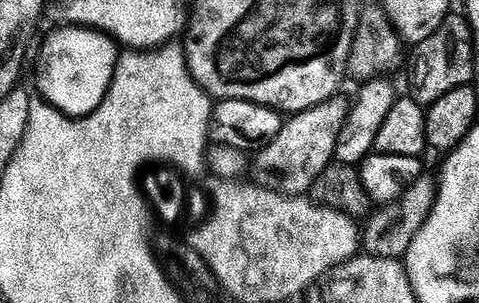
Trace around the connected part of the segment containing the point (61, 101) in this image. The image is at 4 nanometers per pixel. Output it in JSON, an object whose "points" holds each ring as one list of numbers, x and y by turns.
{"points":[[82,26,56,28,40,50,40,67,36,70,39,97,70,118,84,118,102,104,114,80,118,46,107,34]]}

